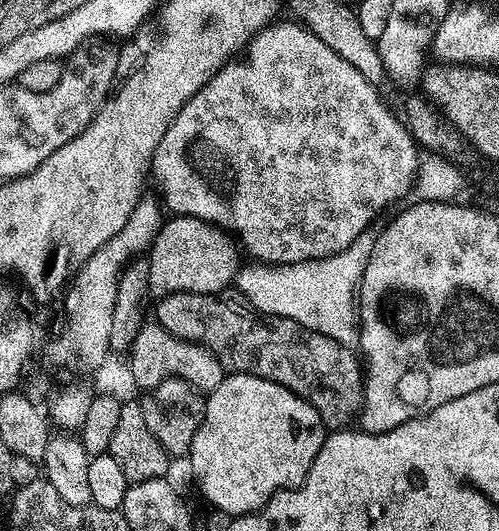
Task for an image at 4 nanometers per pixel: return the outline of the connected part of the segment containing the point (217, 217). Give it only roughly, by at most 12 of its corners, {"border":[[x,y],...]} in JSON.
{"border":[[296,21],[199,88],[151,163],[273,264],[410,189],[418,143]]}

